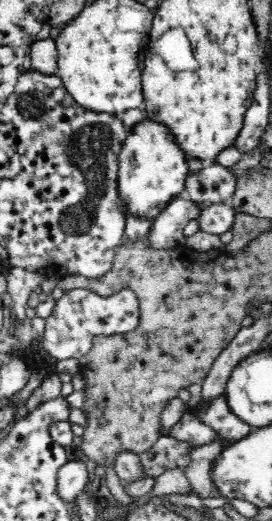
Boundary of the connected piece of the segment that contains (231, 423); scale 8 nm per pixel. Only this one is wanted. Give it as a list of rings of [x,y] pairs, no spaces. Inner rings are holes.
[[[225,396],[208,403],[210,403],[210,406],[206,404],[204,408],[198,409],[199,418],[205,424],[218,430],[218,433],[220,433],[218,439],[236,442],[250,432],[248,425],[232,415],[228,403],[225,402]]]

